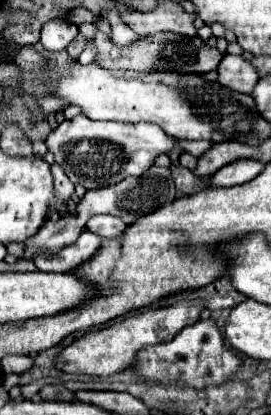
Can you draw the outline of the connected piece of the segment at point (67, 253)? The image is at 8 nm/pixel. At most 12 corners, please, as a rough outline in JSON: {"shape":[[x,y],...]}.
{"shape":[[85,229],[53,255],[39,253],[39,271],[67,273],[99,249],[101,237]]}

